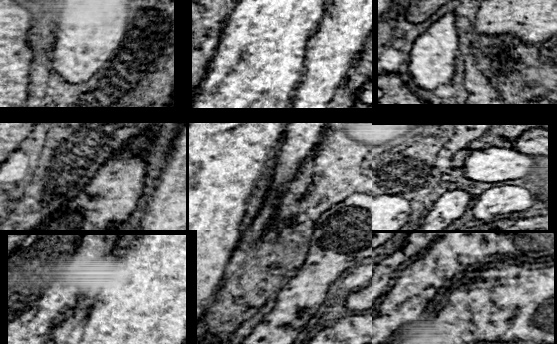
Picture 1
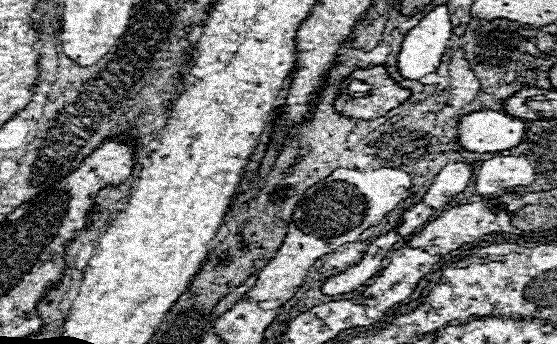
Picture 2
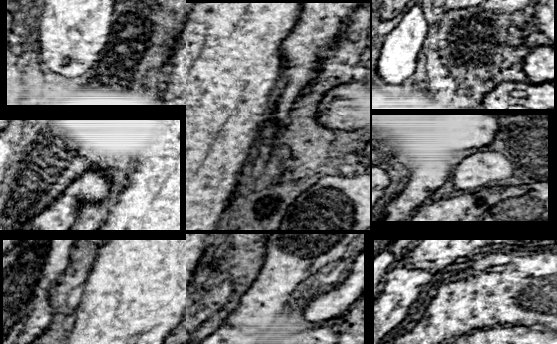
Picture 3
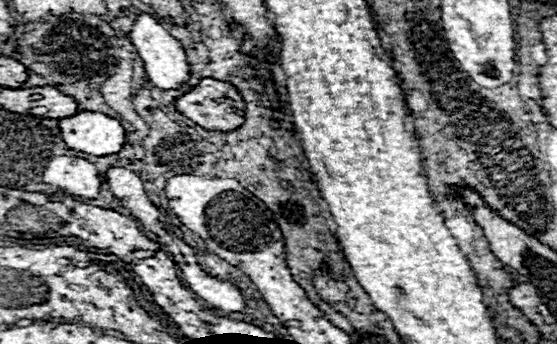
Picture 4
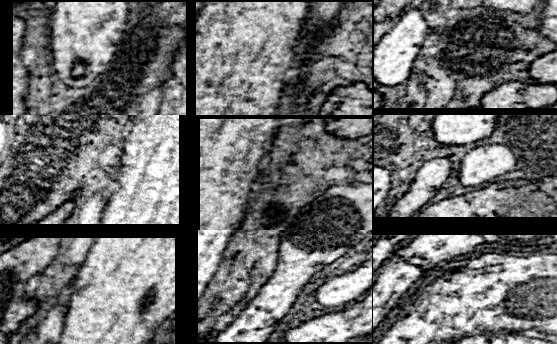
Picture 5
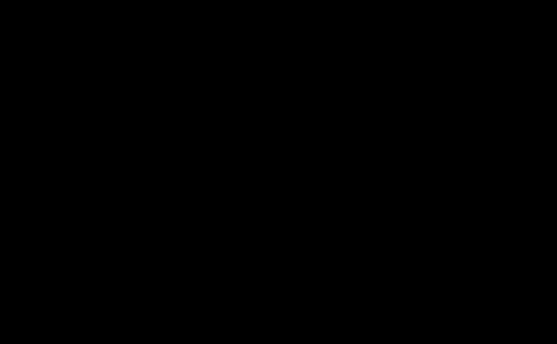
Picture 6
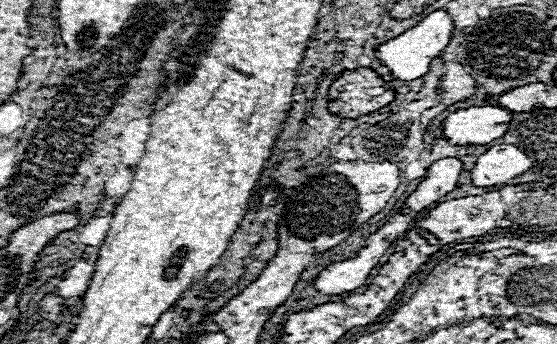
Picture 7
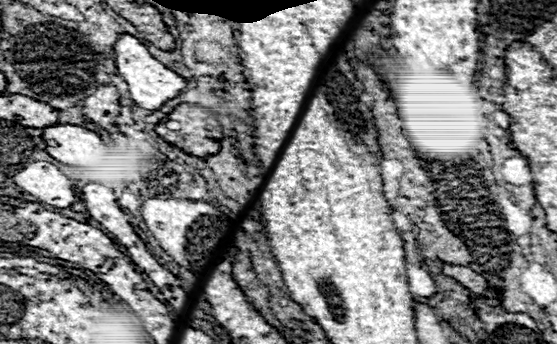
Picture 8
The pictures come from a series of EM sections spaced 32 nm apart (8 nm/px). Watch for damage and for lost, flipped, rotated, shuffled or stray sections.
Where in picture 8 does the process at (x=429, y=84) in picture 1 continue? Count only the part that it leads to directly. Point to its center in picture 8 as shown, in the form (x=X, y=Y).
(x=150, y=84)

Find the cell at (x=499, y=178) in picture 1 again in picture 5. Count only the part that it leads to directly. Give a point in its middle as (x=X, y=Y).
(x=463, y=124)

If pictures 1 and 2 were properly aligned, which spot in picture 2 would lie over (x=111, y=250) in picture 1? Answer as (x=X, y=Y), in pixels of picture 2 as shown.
(x=98, y=222)

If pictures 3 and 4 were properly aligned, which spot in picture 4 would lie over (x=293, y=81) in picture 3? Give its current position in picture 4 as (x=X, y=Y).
(x=268, y=77)

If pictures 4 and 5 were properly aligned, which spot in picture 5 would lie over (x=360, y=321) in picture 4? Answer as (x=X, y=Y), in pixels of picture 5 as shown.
(x=208, y=320)

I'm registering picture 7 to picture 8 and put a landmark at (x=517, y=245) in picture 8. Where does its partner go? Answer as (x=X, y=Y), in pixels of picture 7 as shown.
(x=0, y=190)

